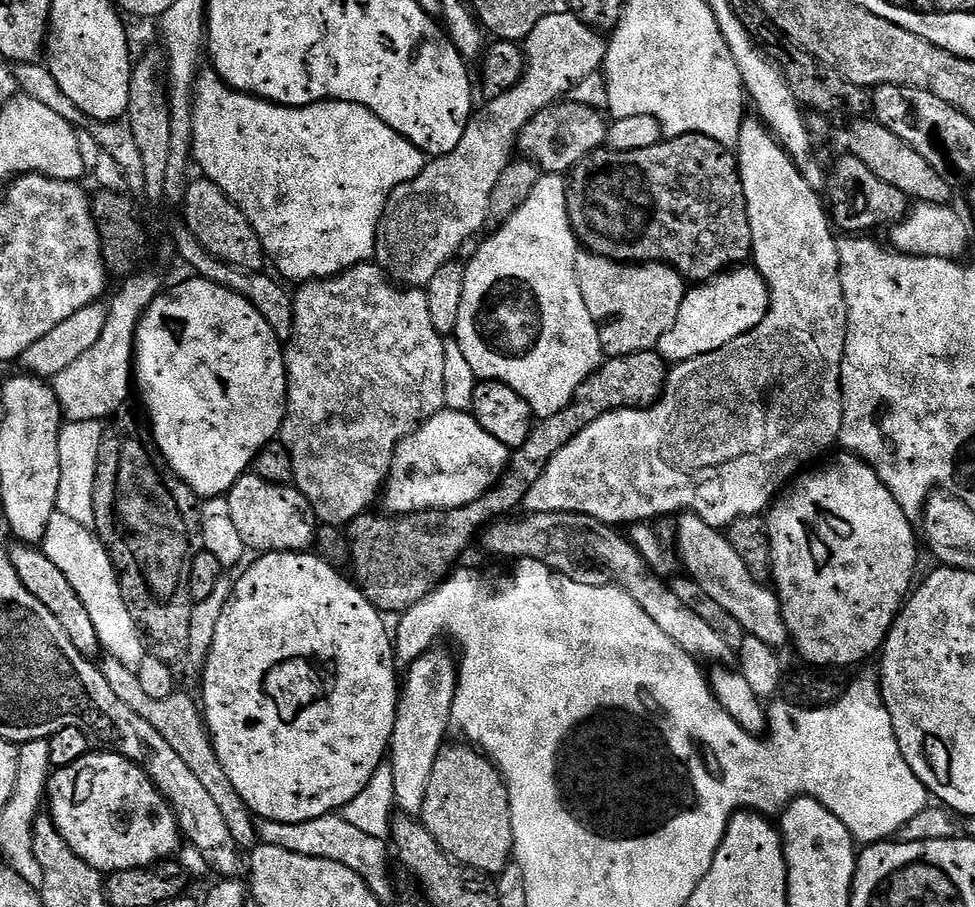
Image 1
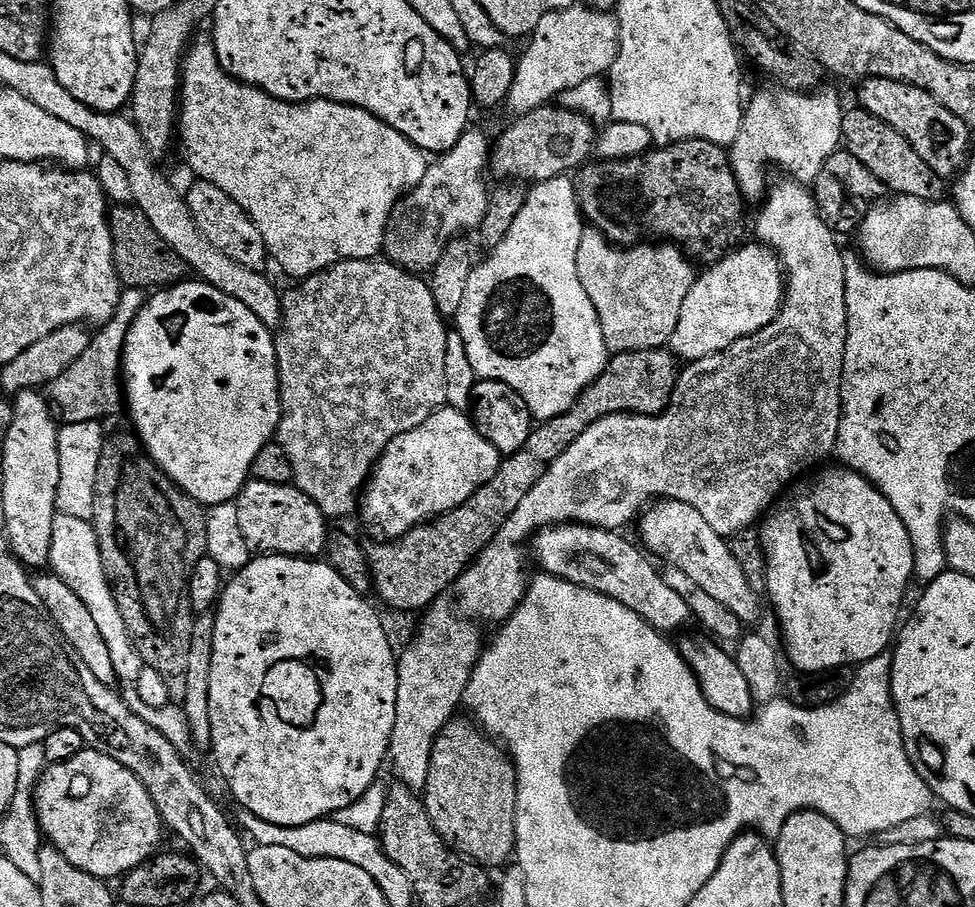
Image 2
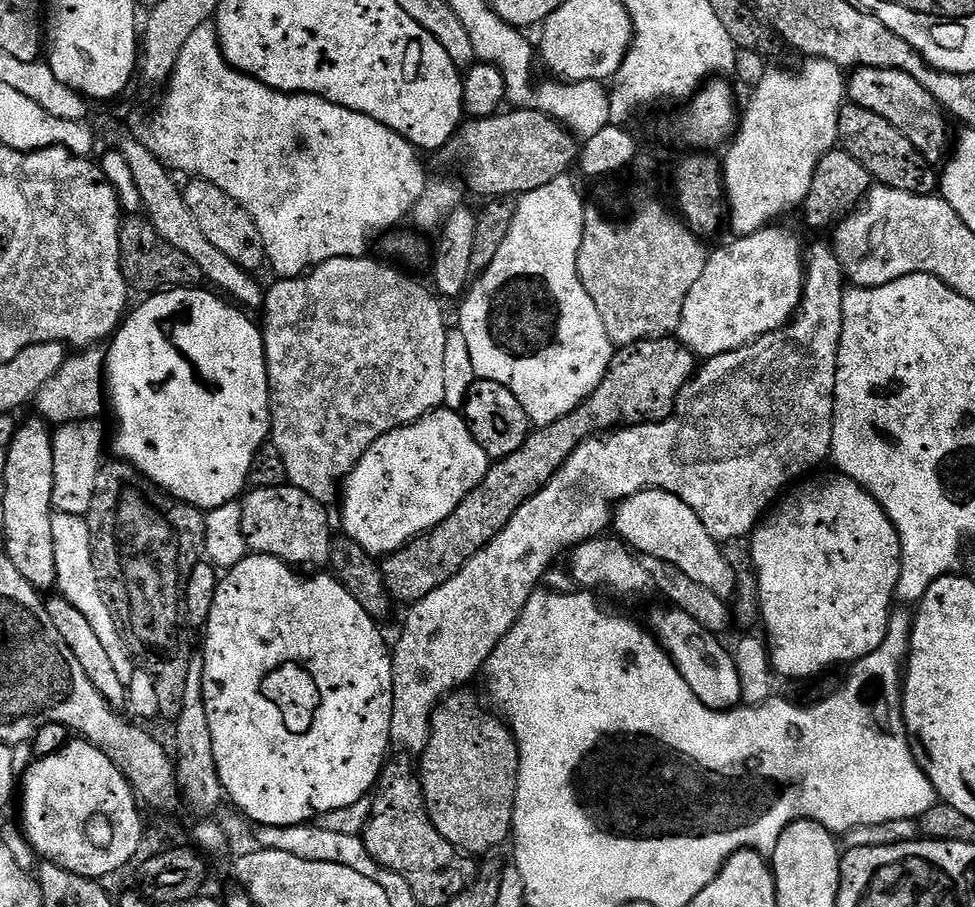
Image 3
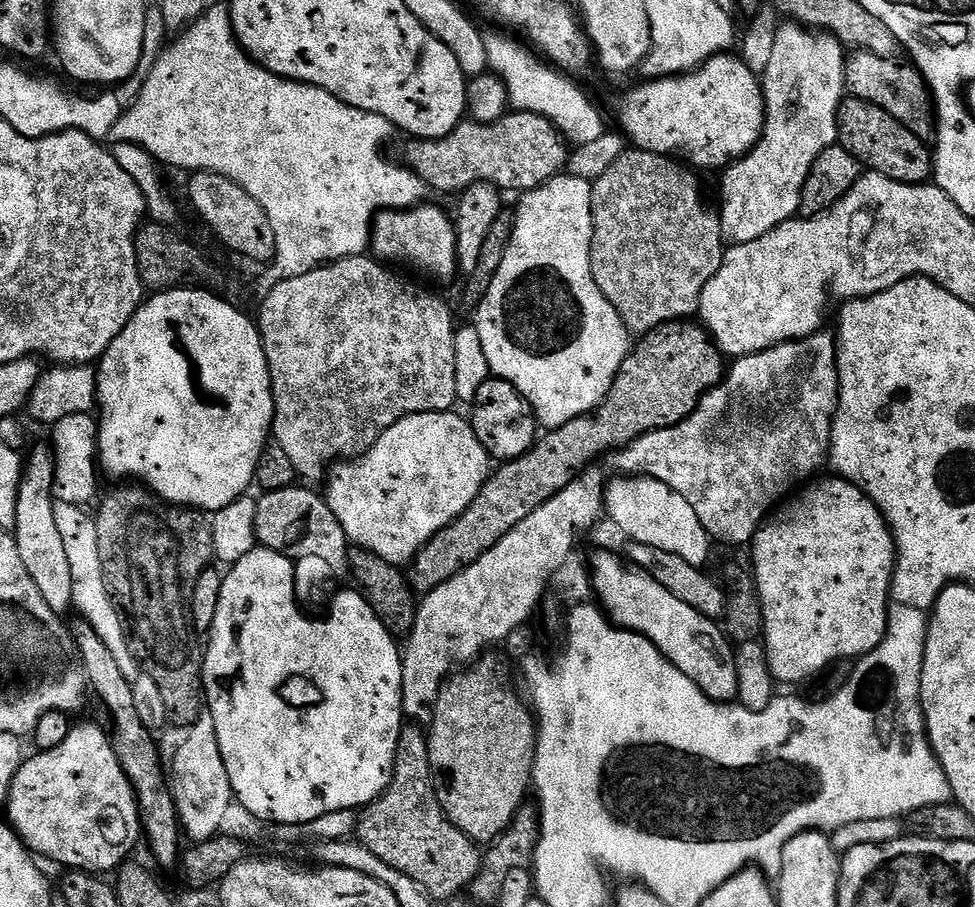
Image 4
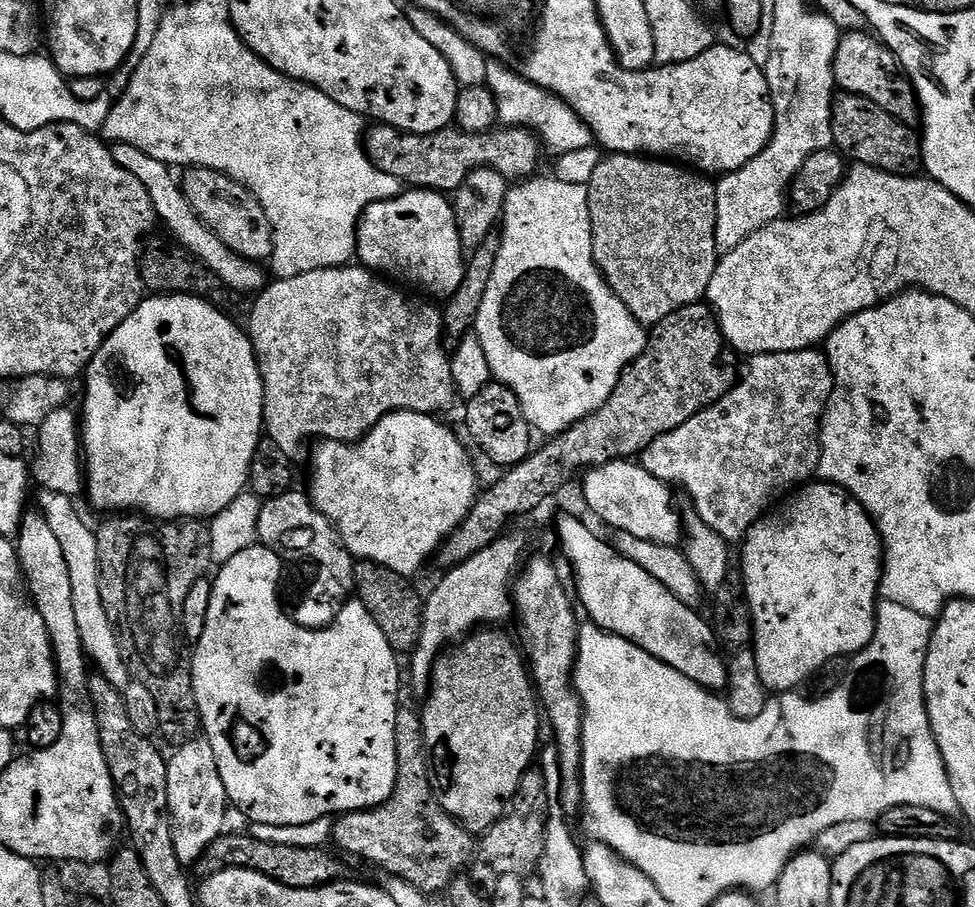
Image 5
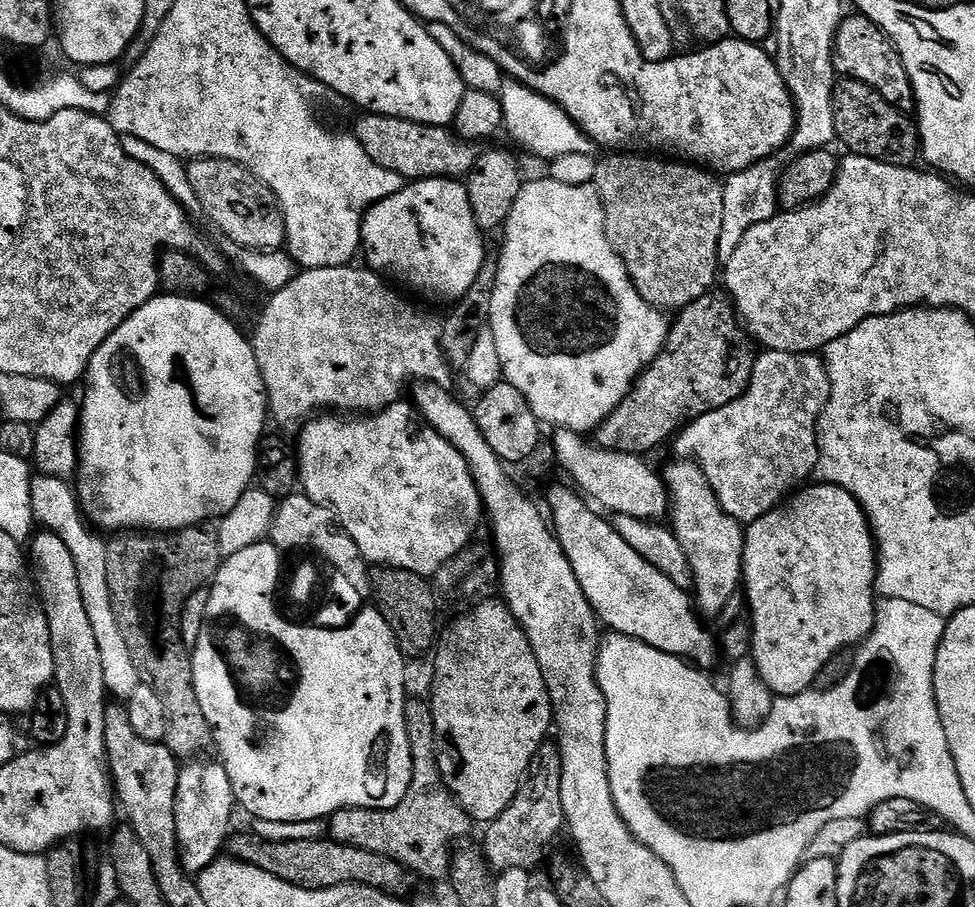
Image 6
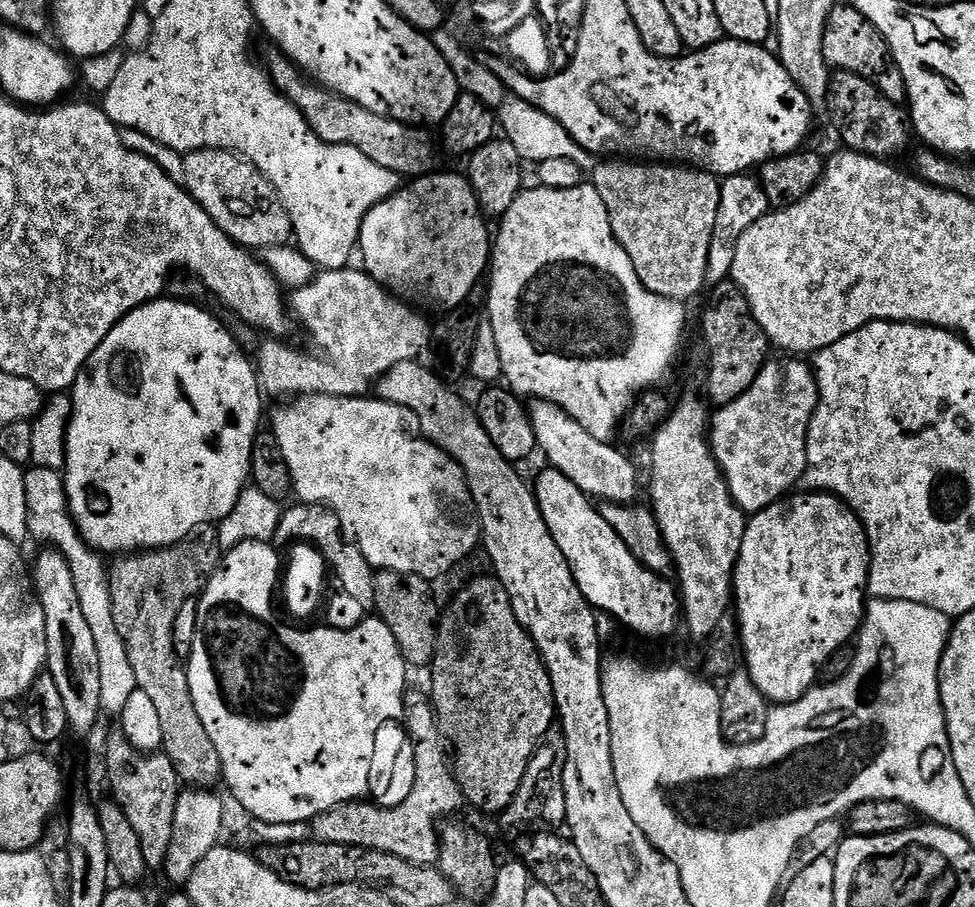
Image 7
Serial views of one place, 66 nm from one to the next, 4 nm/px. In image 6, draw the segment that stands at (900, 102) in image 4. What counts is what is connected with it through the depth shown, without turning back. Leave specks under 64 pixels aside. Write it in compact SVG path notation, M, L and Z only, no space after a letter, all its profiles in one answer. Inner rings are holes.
M863 14L845 15L836 32L832 61L841 77L857 80L882 96L896 98L906 88L906 73L902 58L896 53L896 45L876 23Z

